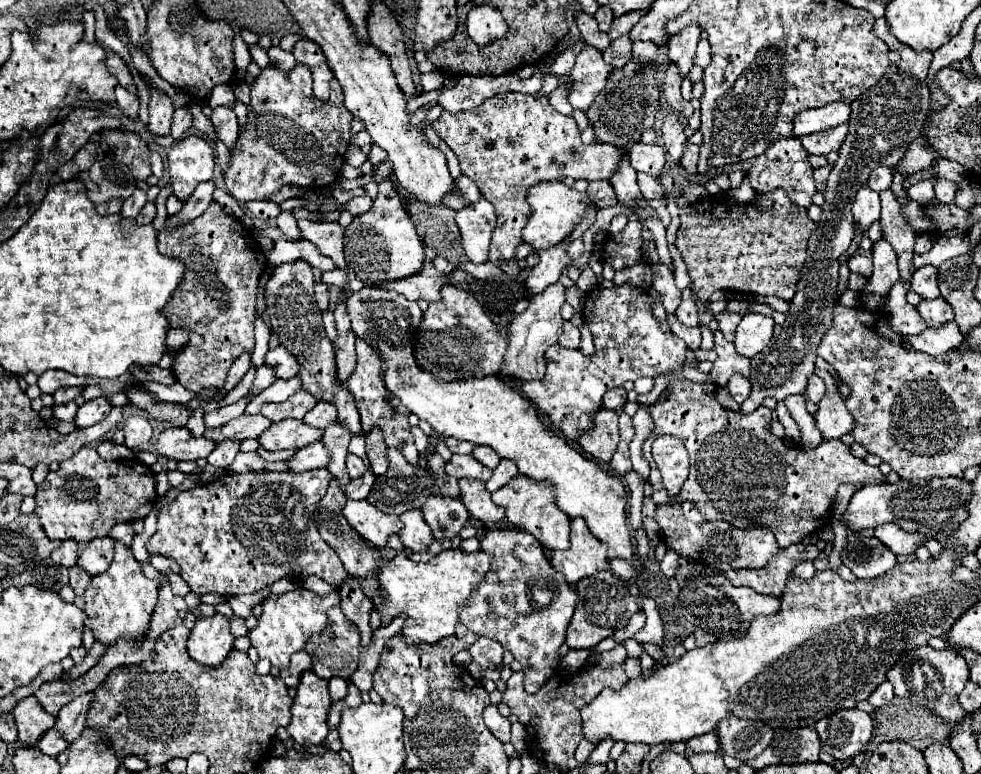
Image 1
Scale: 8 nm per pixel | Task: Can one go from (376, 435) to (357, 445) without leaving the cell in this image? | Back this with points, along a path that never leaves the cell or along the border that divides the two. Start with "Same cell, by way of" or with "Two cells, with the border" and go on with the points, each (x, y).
Two cells, with the border (364, 435), (364, 439), (366, 442), (367, 458), (371, 463), (372, 470)

